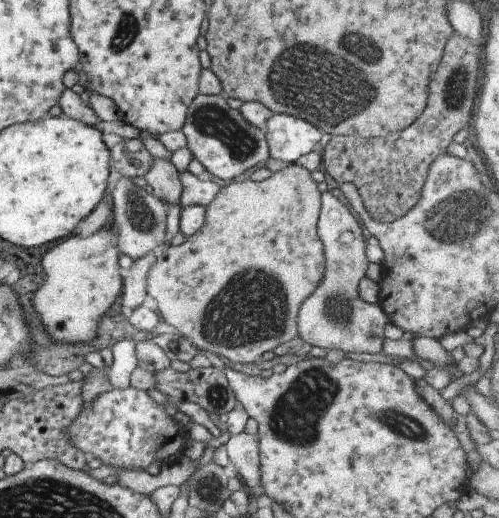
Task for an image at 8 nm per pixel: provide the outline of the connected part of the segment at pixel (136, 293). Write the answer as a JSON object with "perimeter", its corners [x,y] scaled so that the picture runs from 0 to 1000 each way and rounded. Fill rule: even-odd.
{"perimeter":[[[299,485],[295,492],[267,500],[259,517],[244,525],[242,585],[246,593],[271,597],[283,591],[295,568],[291,562],[291,539],[303,508],[311,504],[311,485]]]}

